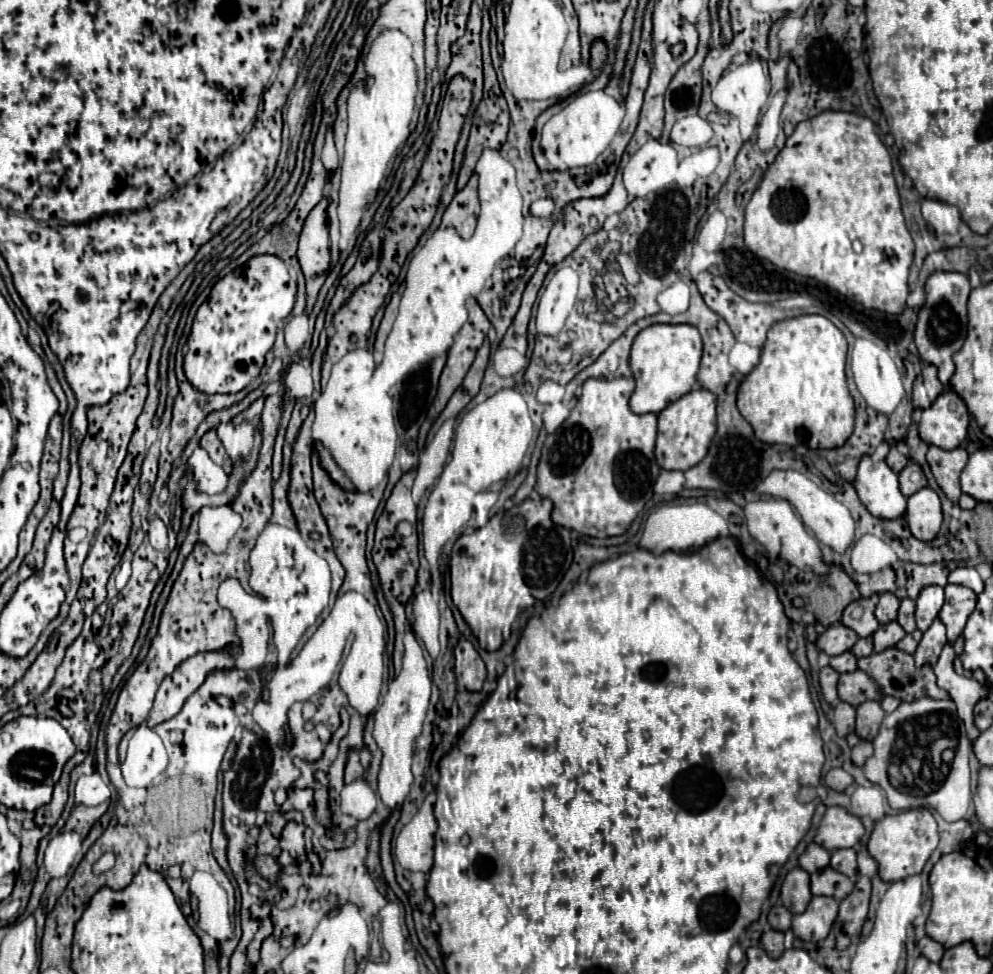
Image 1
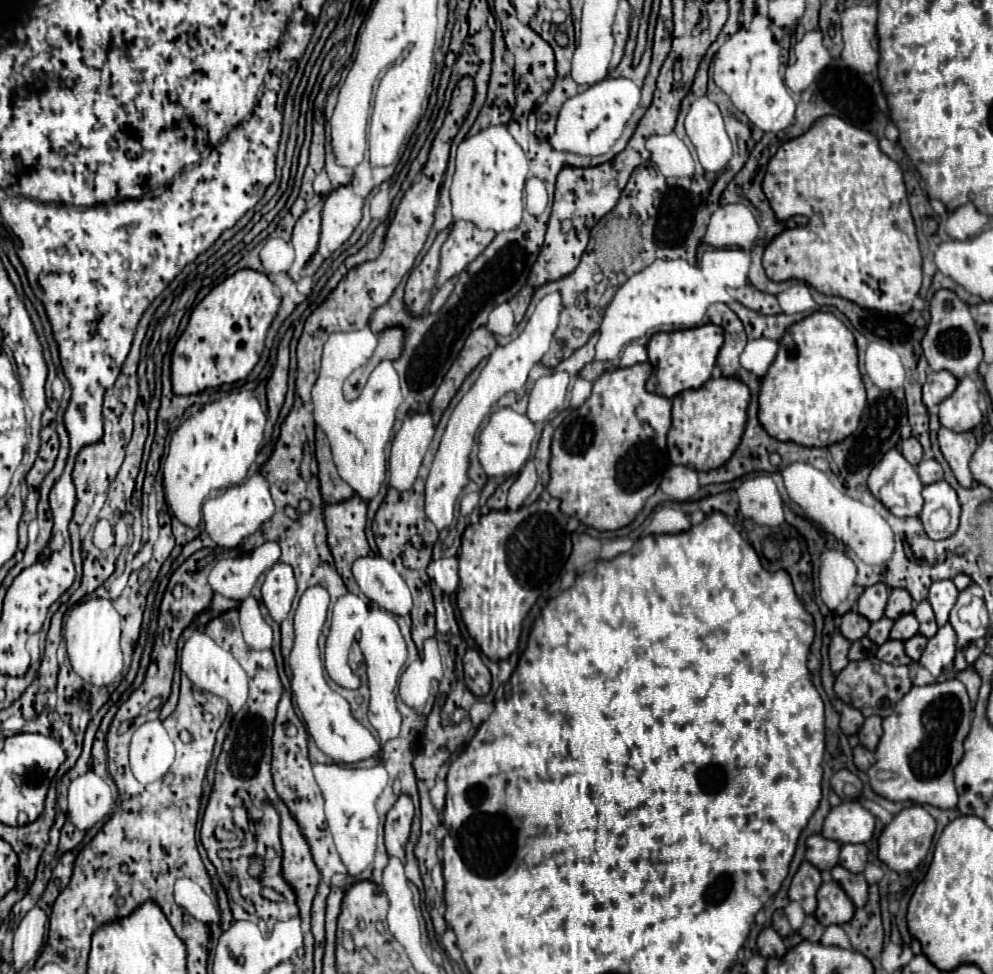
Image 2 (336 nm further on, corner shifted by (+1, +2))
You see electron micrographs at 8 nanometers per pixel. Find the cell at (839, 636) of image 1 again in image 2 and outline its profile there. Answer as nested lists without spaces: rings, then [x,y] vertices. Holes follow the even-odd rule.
[[[847,612],[847,614],[841,616],[841,626],[839,626],[839,630],[841,630],[841,634],[843,634],[847,640],[855,642],[855,640],[859,640],[859,638],[863,638],[863,636],[867,634],[869,624],[871,624],[871,622],[867,622],[867,618],[863,618],[861,614],[857,614],[857,612]]]

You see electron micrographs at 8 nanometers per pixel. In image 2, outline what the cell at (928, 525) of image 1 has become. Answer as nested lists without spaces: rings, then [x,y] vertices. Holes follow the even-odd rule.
[[[939,480],[939,482],[933,482],[933,484],[927,484],[927,488],[923,490],[923,498],[925,498],[925,506],[923,506],[923,512],[921,512],[921,522],[923,522],[923,528],[925,528],[925,534],[931,538],[931,540],[943,540],[947,536],[951,536],[955,530],[957,530],[957,524],[959,524],[959,514],[961,514],[961,506],[957,502],[957,494],[955,490],[945,482],[945,480]],[[935,510],[947,510],[947,514],[951,516],[949,518],[949,524],[945,530],[935,530],[931,528],[931,514]]]

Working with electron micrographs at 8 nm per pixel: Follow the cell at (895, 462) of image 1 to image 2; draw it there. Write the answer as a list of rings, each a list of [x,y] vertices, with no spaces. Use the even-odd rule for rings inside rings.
[[[907,438],[901,444],[901,454],[907,462],[911,462],[911,466],[917,466],[923,458],[923,448],[919,446],[919,442],[915,438]]]

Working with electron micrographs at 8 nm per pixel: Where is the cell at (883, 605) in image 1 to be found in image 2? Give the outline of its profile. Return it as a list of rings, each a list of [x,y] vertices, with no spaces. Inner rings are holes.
[[[893,588],[889,594],[889,600],[887,600],[887,606],[885,606],[885,616],[889,620],[897,620],[899,616],[909,614],[913,610],[911,602],[913,600],[911,600],[911,594],[907,594],[907,590]]]

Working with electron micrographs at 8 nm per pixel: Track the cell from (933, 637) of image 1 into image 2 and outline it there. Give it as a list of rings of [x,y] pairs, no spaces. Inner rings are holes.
[[[951,624],[941,626],[937,634],[927,642],[919,664],[931,672],[931,676],[939,676],[949,672],[955,660],[955,630]]]

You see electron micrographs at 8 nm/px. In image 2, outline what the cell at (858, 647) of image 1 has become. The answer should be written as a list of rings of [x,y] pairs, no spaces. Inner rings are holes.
[[[881,618],[879,622],[873,622],[873,624],[871,624],[871,628],[869,628],[869,632],[867,632],[867,638],[869,638],[871,642],[875,642],[877,646],[881,646],[883,642],[889,640],[889,630],[891,630],[891,626],[893,626],[893,622],[891,622],[889,618]]]

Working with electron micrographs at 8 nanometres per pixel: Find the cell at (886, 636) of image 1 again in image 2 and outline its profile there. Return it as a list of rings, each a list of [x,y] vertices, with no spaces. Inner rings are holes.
[[[905,614],[905,616],[901,616],[901,618],[897,618],[895,622],[893,622],[893,628],[891,628],[891,634],[889,634],[889,638],[891,640],[909,640],[911,636],[915,636],[917,634],[917,628],[919,628],[919,622],[917,622],[917,618],[913,616],[913,614]]]

